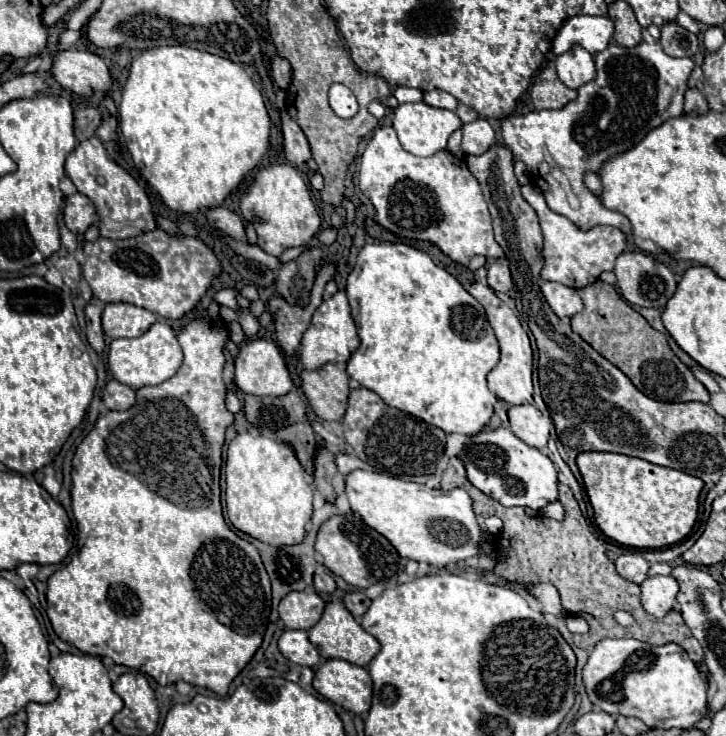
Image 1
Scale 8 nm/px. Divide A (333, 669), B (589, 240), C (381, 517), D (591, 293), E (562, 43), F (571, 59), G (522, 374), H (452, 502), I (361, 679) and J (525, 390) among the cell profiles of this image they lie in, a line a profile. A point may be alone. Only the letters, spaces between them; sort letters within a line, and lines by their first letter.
A I
B
C H
D
E
F
G J

